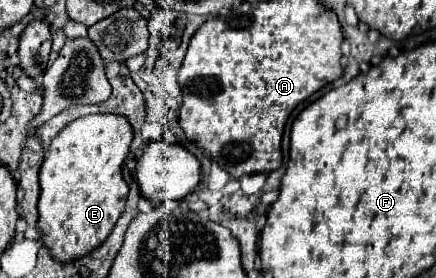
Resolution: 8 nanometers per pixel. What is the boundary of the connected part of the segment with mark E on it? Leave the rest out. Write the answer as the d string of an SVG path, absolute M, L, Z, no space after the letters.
M91 114L83 116L69 126L65 126L49 144L45 152L45 160L39 170L39 222L37 230L41 232L41 242L47 246L51 256L59 262L77 260L81 256L87 256L95 248L99 248L107 236L111 234L117 218L125 210L127 202L127 184L121 176L121 164L129 152L131 144L131 126L127 124L127 118L115 116L115 114Z

